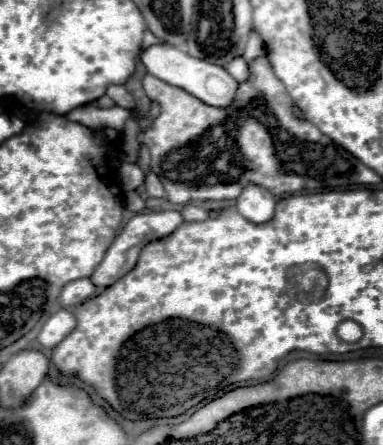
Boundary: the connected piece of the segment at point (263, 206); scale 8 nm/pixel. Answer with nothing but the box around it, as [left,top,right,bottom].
[236,183,274,223]

